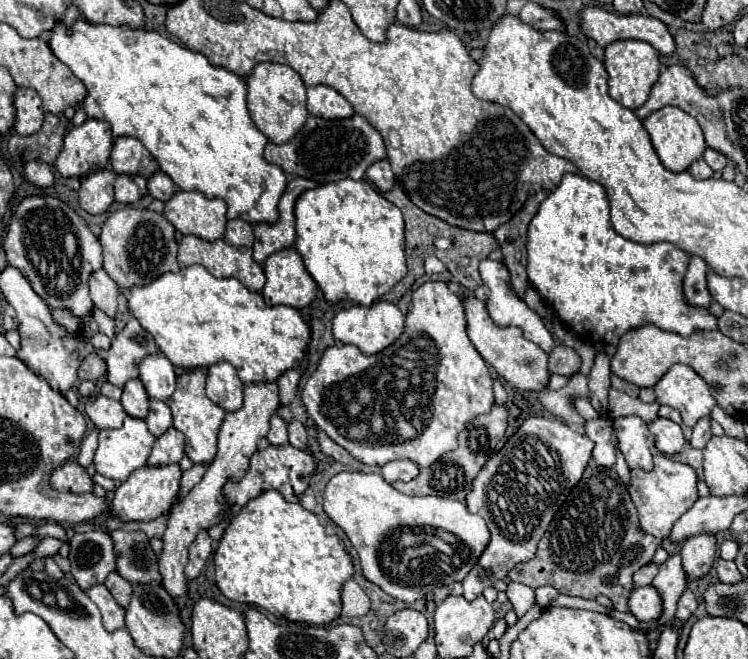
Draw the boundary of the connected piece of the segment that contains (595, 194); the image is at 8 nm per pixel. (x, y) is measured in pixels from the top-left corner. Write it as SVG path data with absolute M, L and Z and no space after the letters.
M566 174L560 182L560 186L548 194L548 198L540 204L540 210L538 214L532 218L530 226L528 226L528 278L530 278L530 284L540 292L540 296L556 310L558 318L570 326L574 330L574 334L586 342L592 342L592 344L618 344L620 336L628 330L634 330L638 326L644 326L644 324L656 324L658 328L662 330L668 330L668 332L676 332L680 336L690 336L692 332L698 332L698 330L716 330L718 328L718 318L712 316L706 308L698 308L698 306L690 306L682 294L682 278L686 274L686 266L690 262L690 256L676 248L674 244L670 242L658 242L658 244L650 244L650 246L644 246L644 244L638 244L638 242L632 242L632 240L626 240L622 238L620 234L616 234L616 230L612 228L610 224L610 206L608 206L608 198L606 198L606 190L594 182L594 180L588 180L580 174Z

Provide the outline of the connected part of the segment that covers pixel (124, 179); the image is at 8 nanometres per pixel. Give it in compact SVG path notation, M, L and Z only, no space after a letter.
M118 176L116 178L116 200L122 204L138 202L146 194L146 178L142 176Z

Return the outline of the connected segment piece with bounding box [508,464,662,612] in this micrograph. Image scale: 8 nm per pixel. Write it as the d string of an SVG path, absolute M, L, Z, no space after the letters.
M588 464L582 480L574 486L542 536L536 556L524 564L516 564L508 576L530 588L548 584L570 596L596 598L604 594L612 600L614 610L630 612L628 598L634 592L632 574L652 562L660 542L660 538L642 532L628 488L616 470Z

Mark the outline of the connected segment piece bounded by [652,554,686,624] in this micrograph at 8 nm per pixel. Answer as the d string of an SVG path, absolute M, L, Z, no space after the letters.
M672 554L662 566L660 572L656 574L652 586L660 592L664 600L664 612L660 616L660 624L668 624L674 618L676 612L676 602L686 590L686 574L680 562L680 554Z

